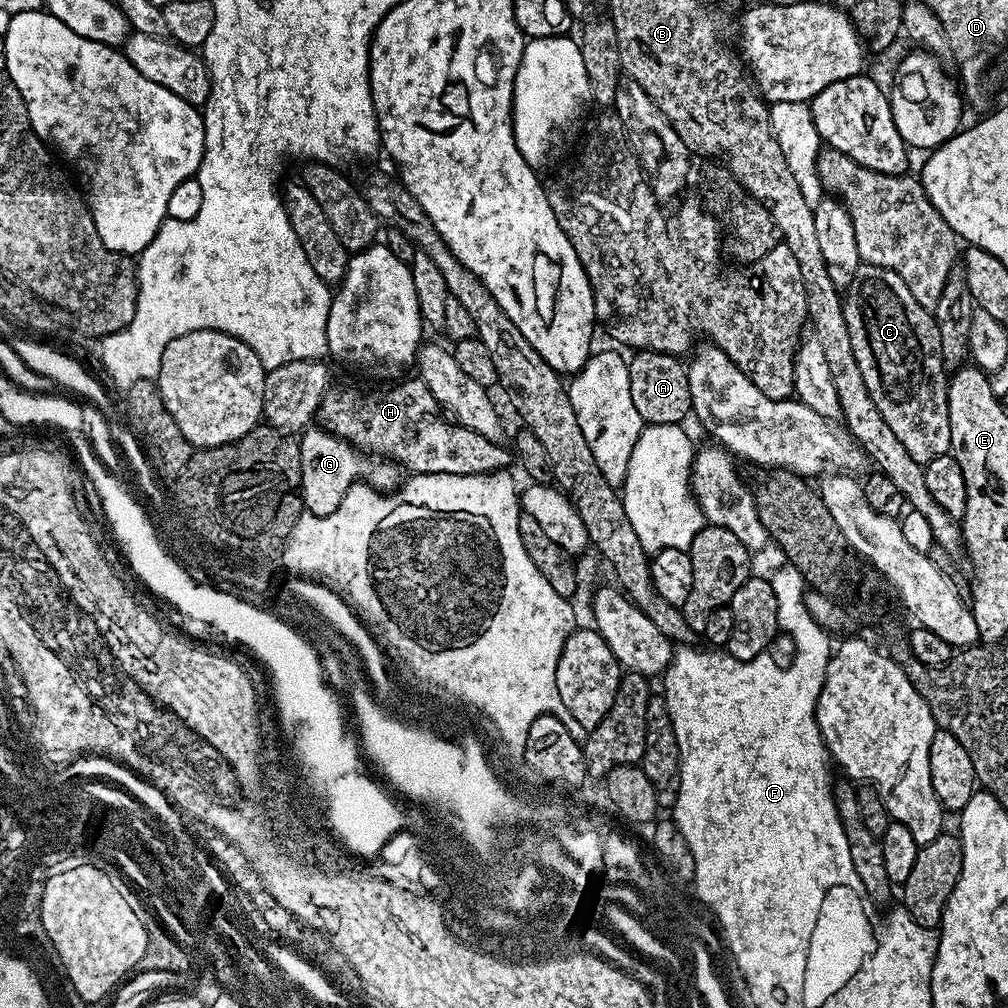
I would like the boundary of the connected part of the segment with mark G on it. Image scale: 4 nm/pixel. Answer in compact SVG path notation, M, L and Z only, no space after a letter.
M312 426L299 437L300 457L302 458L302 482L300 496L305 509L313 516L329 516L338 510L346 490L361 479L365 457L345 440L331 436L319 426Z

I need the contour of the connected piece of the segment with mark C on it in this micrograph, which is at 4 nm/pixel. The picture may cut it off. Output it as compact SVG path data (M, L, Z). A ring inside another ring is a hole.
M861 263L854 282L843 293L846 330L850 330L850 342L854 345L854 358L858 358L858 370L862 370L862 382L878 406L878 414L886 418L886 426L894 430L894 438L906 446L910 458L920 464L929 464L934 458L951 453L950 418L948 417L948 382L942 364L942 347L939 342L939 326L936 317L910 294L910 286L894 270L882 266Z

